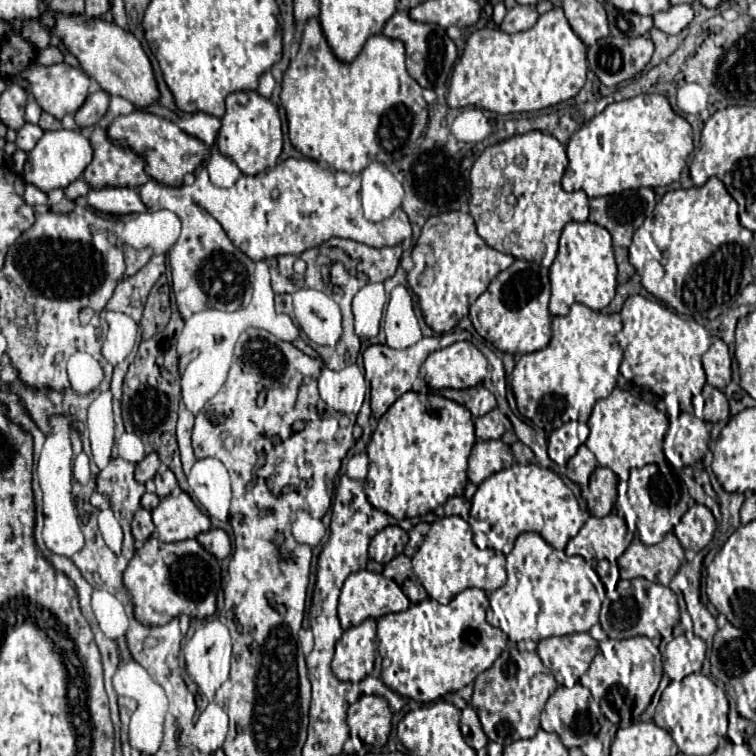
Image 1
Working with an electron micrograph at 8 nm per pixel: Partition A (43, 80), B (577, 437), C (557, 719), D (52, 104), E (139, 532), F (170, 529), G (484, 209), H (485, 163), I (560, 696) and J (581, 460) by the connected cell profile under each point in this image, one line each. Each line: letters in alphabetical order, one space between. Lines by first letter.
A D
B
C I
E
F
G H
J

